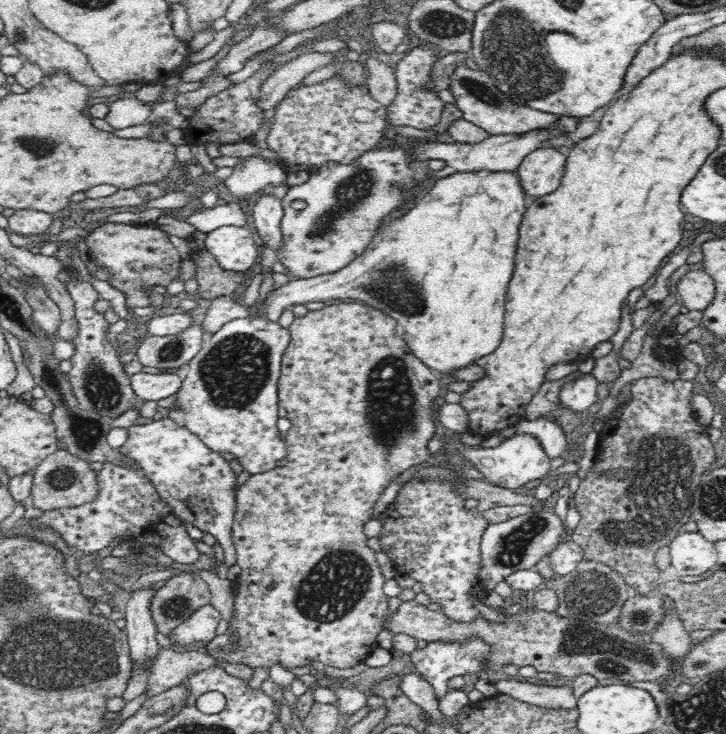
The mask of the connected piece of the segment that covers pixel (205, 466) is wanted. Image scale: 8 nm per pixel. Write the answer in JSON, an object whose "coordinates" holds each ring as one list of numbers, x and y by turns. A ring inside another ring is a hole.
{"coordinates":[[169,417,158,421,149,420,137,422,132,425,128,428,128,440,122,448,118,449,118,453,132,458,136,461,136,463,138,463,138,465,140,465,140,467,142,467,142,469,144,469,146,476,152,481,152,483,154,483,154,487,156,487,156,491,158,491,160,498,172,506,176,517,181,519,183,522,193,524,196,528,198,528,198,530,211,534,214,538,216,538,217,542,220,543,220,546,223,548,224,561,228,565,228,568,236,563,234,541,232,541,232,526,237,512,236,490,238,490,238,486,236,486,237,476,234,473,234,470,232,470,230,461,225,460,220,453,213,452,196,434,193,434,190,430,188,430,188,428,177,425]]}

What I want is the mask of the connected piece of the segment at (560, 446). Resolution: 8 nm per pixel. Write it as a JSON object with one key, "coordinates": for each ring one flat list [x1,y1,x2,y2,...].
{"coordinates":[[548,417,540,418,536,421,523,420,517,426,517,431,526,433,536,437,544,453,552,460,562,456,562,453,567,448,566,435,555,421,550,421]]}

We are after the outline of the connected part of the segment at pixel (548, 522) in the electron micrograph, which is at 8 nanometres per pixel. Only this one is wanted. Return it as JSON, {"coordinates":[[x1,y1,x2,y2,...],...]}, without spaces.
{"coordinates":[[536,508,506,522,488,525,481,536,481,567,477,572,479,586,487,592,493,590,498,582,502,582,513,572,533,569,565,536,567,532,562,520,555,512,545,508]]}

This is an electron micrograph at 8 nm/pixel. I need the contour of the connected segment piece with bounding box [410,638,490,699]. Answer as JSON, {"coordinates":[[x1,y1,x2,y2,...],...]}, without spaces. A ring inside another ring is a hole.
{"coordinates":[[468,638,466,642,427,642,427,648,418,649,410,654,410,662,416,666,422,678,426,679,435,690,438,699,448,690,446,682,454,676,475,675,485,670,485,660,490,654,490,647,479,638]]}

